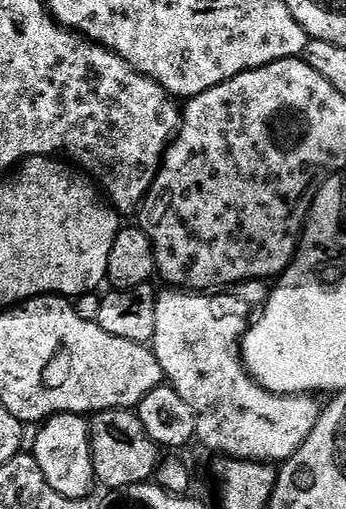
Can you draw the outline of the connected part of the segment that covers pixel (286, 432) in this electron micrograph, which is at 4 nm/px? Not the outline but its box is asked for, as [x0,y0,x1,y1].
[153,283,321,463]

